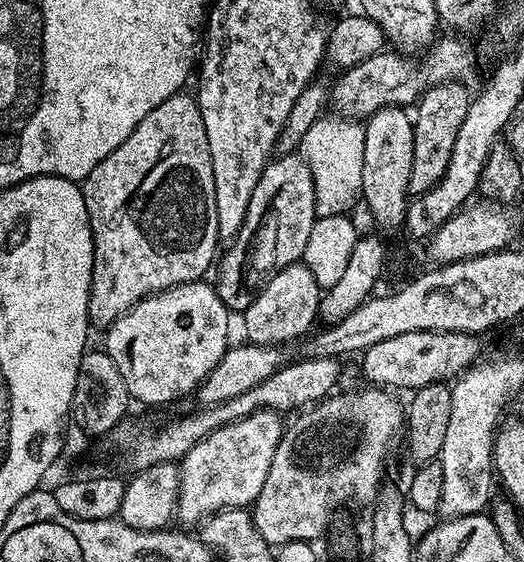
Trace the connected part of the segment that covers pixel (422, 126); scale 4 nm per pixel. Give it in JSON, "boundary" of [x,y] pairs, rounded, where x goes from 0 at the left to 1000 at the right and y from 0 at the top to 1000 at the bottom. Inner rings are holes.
{"boundary":[[[878,146],[830,149],[807,165],[790,199],[790,295],[782,317],[781,343],[817,342],[851,310],[859,295],[859,278],[866,267],[866,253],[874,247],[874,231],[882,231],[882,217],[889,212],[889,196],[897,183],[897,164]]]}

